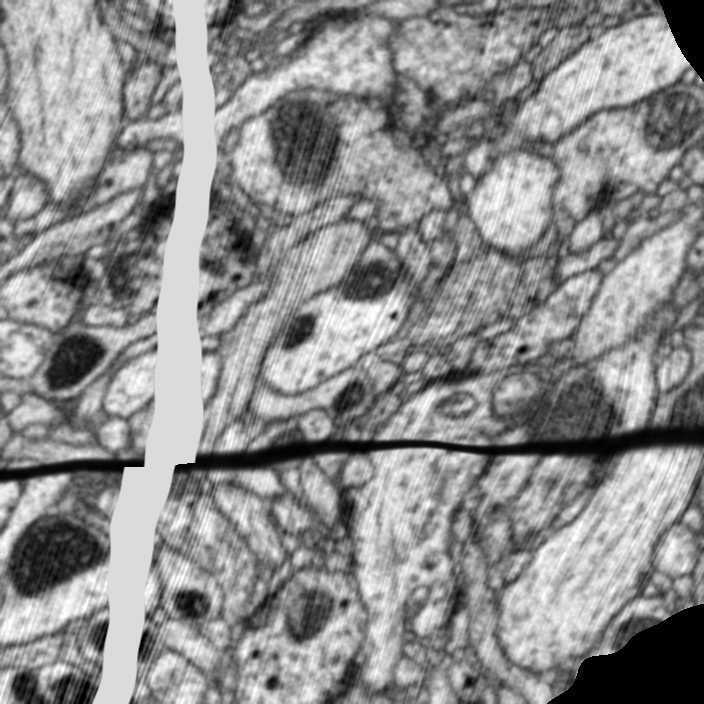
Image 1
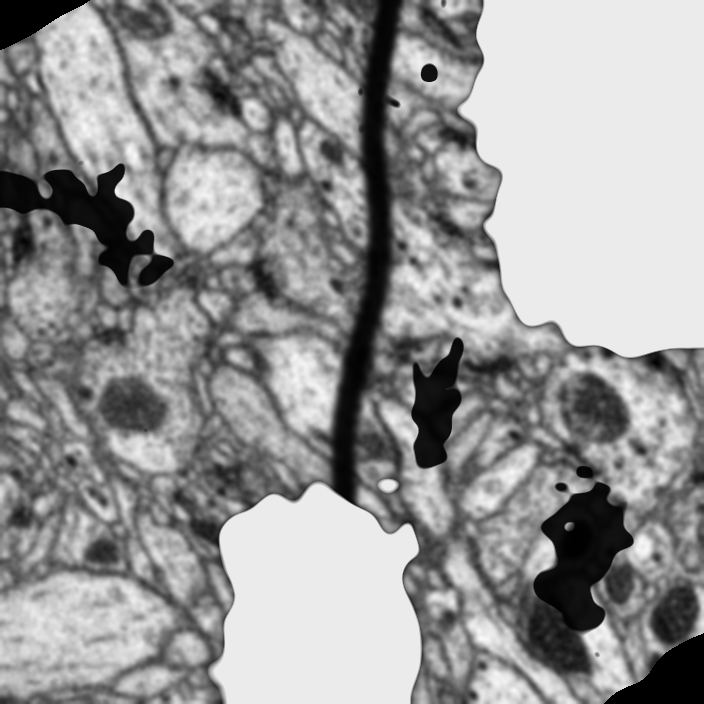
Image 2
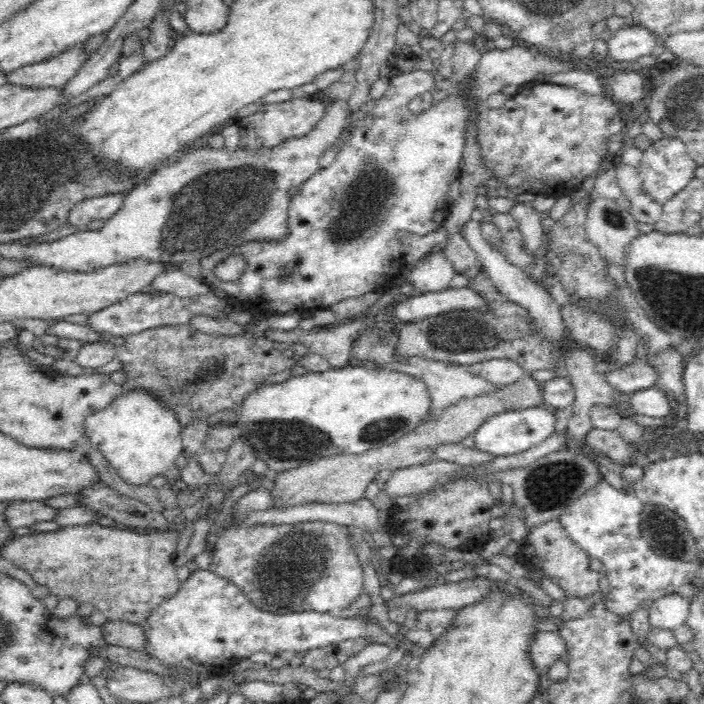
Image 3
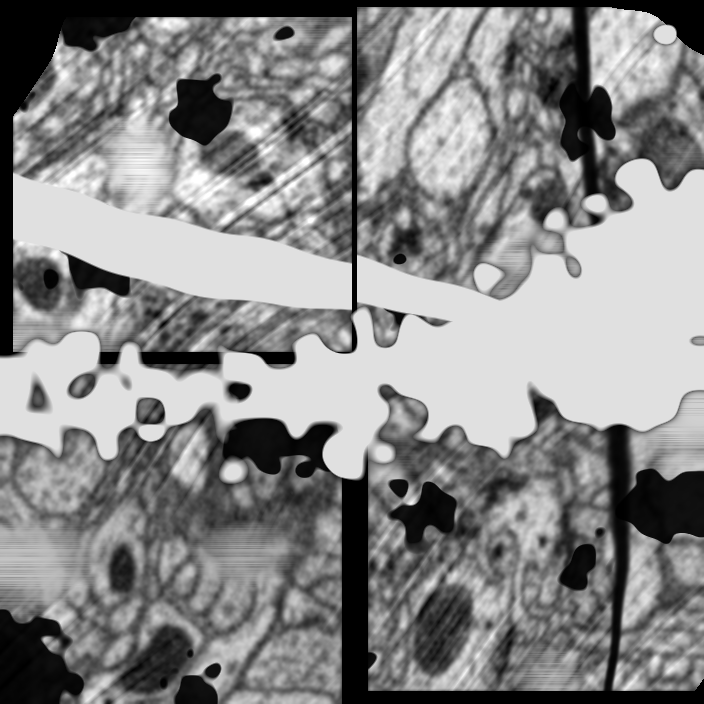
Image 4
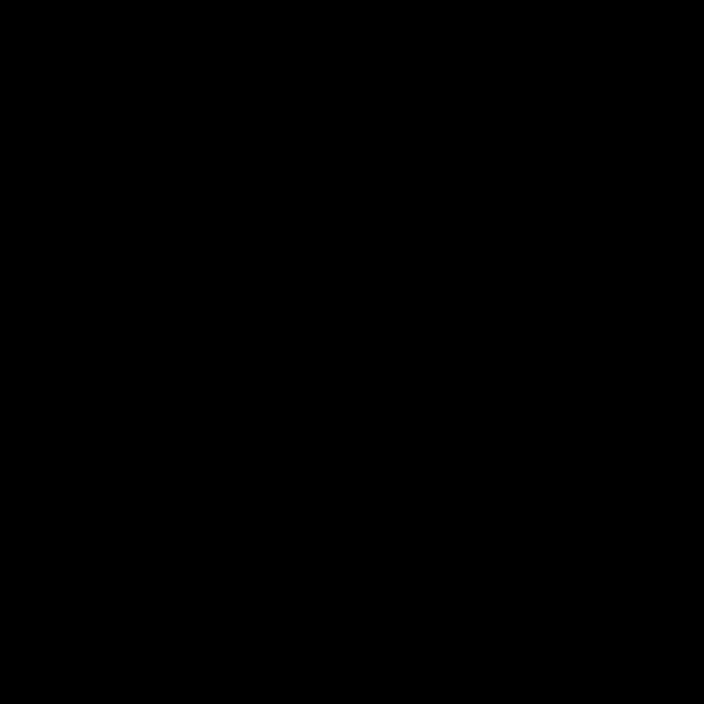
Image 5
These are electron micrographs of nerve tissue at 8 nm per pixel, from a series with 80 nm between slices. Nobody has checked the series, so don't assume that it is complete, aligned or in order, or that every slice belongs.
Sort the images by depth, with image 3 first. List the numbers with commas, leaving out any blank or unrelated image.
3, 1, 2, 4

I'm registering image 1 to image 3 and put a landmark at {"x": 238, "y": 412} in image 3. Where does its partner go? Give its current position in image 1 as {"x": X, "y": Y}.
{"x": 436, "y": 274}

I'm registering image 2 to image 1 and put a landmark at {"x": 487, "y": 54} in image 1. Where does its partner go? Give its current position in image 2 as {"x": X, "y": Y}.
{"x": 52, "y": 244}

